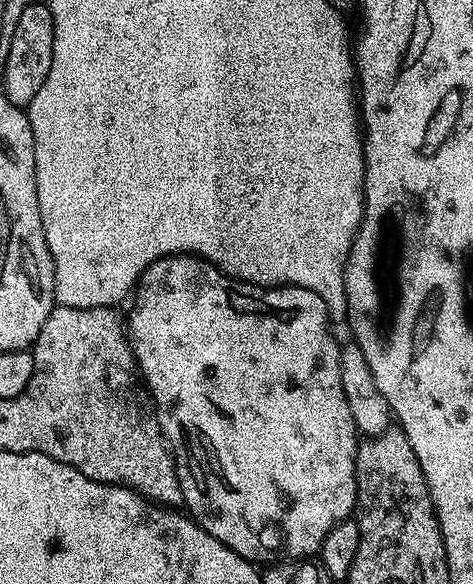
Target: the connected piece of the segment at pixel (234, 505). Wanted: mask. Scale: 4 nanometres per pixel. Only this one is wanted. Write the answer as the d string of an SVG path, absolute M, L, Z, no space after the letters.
M178 254L164 256L147 266L132 293L132 300L133 309L129 316L127 312L127 335L133 346L133 357L137 360L140 379L155 405L161 433L173 451L181 498L184 507L189 507L188 515L197 521L199 527L207 530L211 538L223 542L223 546L235 550L235 554L244 560L261 566L268 565L272 560L296 562L316 557L329 531L354 515L357 507L355 458L359 443L359 433L343 394L342 345L337 344L329 329L331 317L323 298L306 288L260 288L257 284L246 284L244 280L235 280L226 272L220 272L214 264L199 256Z

